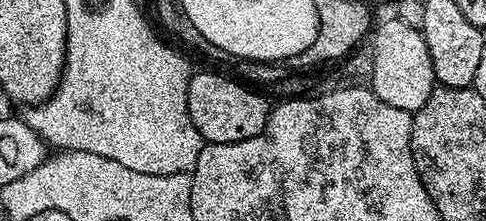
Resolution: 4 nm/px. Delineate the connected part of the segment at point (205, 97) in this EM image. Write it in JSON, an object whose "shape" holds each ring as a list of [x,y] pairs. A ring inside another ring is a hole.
{"shape":[[[193,73],[188,85],[190,120],[194,120],[194,128],[198,128],[200,137],[204,139],[205,143],[230,144],[238,140],[250,140],[250,136],[258,136],[258,132],[262,132],[262,128],[266,128],[270,102],[259,94],[259,92],[261,93],[259,89],[253,88],[227,73],[215,73]]]}

